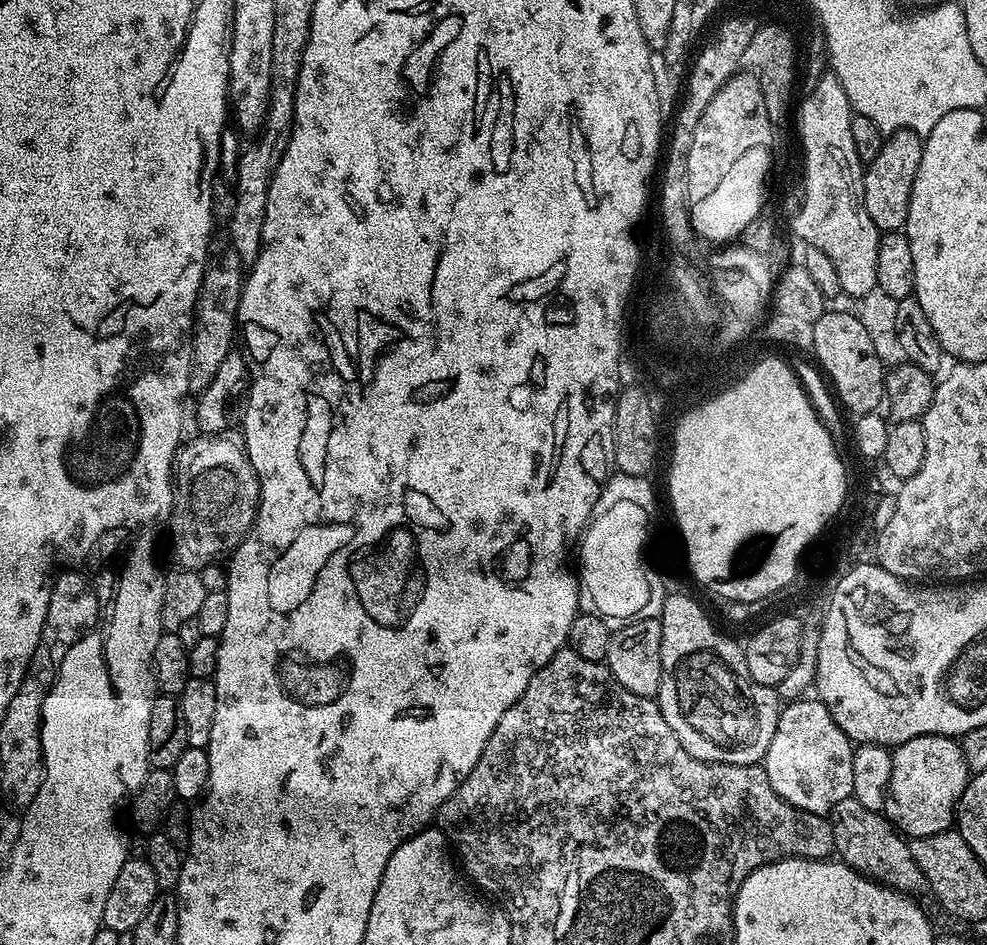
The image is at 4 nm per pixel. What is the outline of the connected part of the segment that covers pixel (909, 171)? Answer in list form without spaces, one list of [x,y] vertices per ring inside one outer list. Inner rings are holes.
[[[900,128],[885,139],[882,150],[878,150],[878,158],[870,162],[864,169],[864,201],[866,214],[870,214],[870,222],[880,229],[881,233],[899,232],[907,225],[910,194],[914,186],[914,178],[918,174],[918,162],[922,162],[924,142],[916,132],[908,128]]]

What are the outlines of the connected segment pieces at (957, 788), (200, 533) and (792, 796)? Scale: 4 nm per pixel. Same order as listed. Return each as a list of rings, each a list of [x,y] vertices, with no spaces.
[[[951,736],[910,738],[910,742],[895,745],[892,752],[890,786],[886,794],[883,815],[887,816],[893,825],[908,838],[949,831],[956,819],[956,805],[959,804],[960,795],[964,793],[969,779],[968,763],[964,757],[964,751],[960,749],[959,739]]]
[[[200,434],[197,435],[197,440],[192,440],[183,445],[176,453],[174,461],[174,495],[172,497],[172,514],[170,517],[170,525],[172,524],[172,556],[177,561],[179,567],[191,568],[193,570],[205,570],[211,564],[216,564],[219,560],[227,561],[232,553],[236,551],[238,545],[244,540],[244,535],[256,521],[256,509],[260,507],[260,479],[256,476],[254,466],[248,460],[248,454],[244,451],[239,443],[236,444],[232,440],[227,440],[227,435],[224,434]]]
[[[808,699],[794,700],[781,707],[778,726],[774,730],[774,738],[770,738],[770,746],[764,755],[762,767],[770,778],[770,786],[774,786],[774,790],[783,800],[802,810],[810,810],[819,816],[828,816],[832,809],[838,806],[838,802],[851,797],[854,786],[852,765],[854,744],[834,722],[830,710],[820,699]]]

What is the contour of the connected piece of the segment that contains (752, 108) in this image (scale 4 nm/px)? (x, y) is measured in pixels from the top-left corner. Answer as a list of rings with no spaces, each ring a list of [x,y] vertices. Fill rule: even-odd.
[[[751,74],[730,77],[703,111],[702,118],[695,127],[693,142],[690,143],[686,165],[689,171],[689,194],[692,202],[712,192],[729,173],[730,166],[746,150],[755,147],[768,148],[772,135],[774,129],[766,114],[762,90],[756,77]]]

